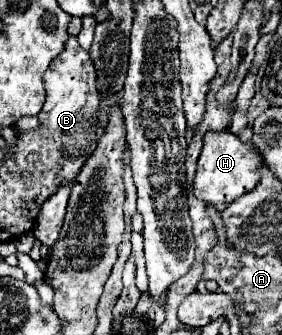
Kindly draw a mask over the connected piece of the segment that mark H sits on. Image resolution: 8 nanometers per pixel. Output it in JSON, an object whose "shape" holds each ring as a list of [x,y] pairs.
{"shape":[[[230,130],[206,132],[204,146],[202,146],[202,152],[198,158],[198,166],[196,166],[192,192],[198,200],[204,200],[214,206],[230,204],[232,200],[246,194],[248,190],[252,190],[258,184],[260,164],[262,164],[262,158],[260,158],[258,150],[250,144],[240,142],[238,136],[234,136]]]}

